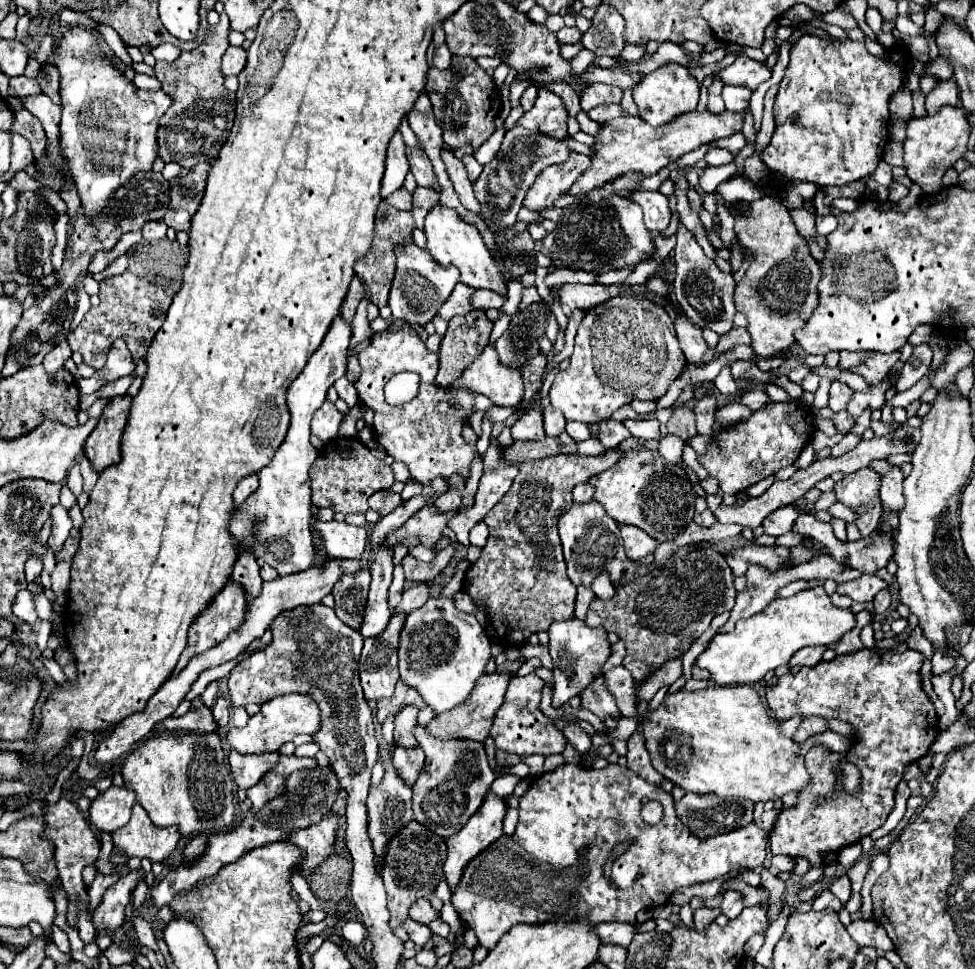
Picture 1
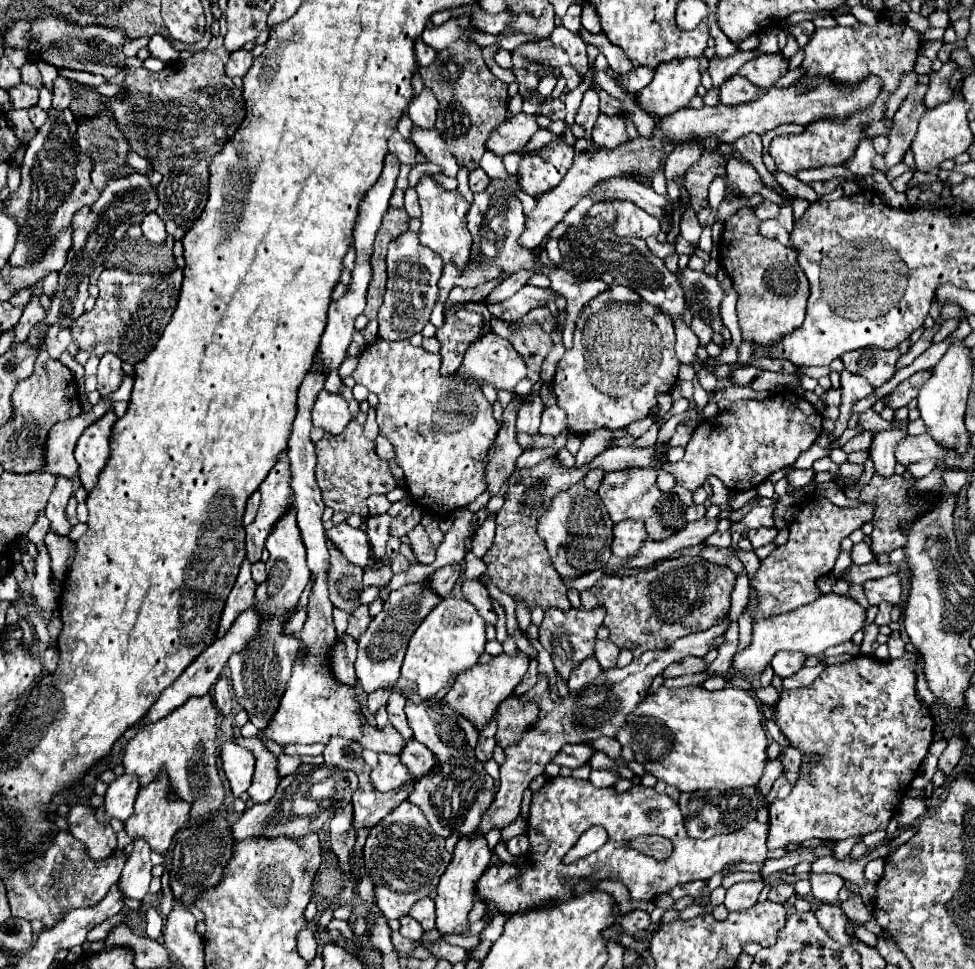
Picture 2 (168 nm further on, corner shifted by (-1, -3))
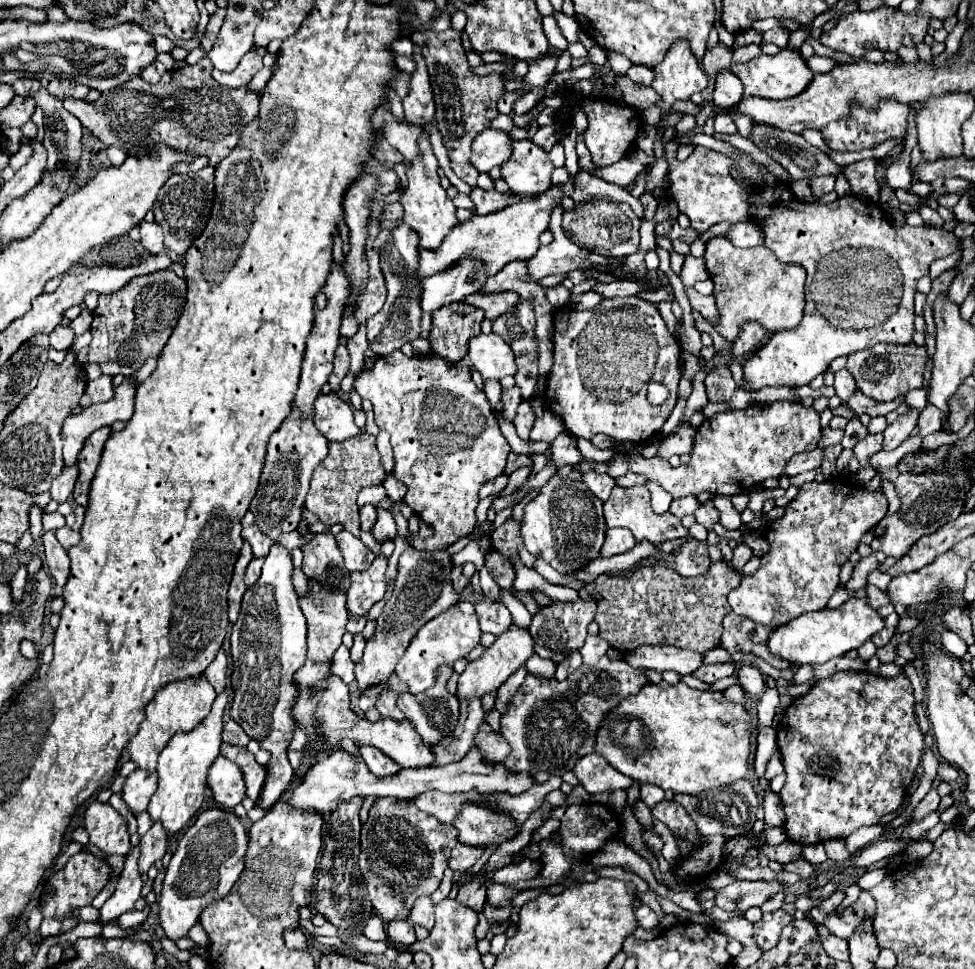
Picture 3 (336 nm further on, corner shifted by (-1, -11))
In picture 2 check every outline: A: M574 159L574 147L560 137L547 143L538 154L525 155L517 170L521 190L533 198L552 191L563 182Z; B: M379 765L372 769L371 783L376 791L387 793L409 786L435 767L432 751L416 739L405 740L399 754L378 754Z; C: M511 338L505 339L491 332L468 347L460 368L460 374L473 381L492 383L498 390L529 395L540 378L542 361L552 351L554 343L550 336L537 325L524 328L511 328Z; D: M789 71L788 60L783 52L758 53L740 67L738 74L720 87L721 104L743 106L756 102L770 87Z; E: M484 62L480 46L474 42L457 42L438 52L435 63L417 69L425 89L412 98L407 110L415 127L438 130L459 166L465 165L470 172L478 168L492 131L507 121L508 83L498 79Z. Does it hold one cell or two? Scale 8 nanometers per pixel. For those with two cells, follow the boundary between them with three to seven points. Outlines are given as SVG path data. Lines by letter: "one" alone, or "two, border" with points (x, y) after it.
A: one
B: two, border (399, 754), (401, 762), (414, 780)
C: two, border (509, 339), (511, 345), (526, 365), (525, 377), (514, 388), (514, 392)
D: two, border (738, 74), (752, 82), (765, 89)
E: two, border (425, 89), (429, 90), (438, 104), (434, 122), (435, 127)

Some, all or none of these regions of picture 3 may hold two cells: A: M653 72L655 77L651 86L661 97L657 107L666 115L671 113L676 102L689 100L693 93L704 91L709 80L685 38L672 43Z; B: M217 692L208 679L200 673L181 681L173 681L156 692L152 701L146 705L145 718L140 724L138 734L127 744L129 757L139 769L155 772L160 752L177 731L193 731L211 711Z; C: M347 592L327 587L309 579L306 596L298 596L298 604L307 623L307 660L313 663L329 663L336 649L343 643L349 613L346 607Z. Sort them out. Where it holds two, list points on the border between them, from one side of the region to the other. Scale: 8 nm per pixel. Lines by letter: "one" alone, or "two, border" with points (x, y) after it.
A: one
B: one
C: one

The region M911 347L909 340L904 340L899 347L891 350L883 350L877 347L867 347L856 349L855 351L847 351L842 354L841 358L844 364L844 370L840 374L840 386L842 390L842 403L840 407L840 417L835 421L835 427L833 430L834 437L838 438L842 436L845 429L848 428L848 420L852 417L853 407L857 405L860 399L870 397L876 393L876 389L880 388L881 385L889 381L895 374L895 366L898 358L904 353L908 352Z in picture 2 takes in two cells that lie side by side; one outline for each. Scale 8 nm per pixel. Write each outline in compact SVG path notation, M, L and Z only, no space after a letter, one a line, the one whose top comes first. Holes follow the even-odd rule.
M904 340L899 347L891 350L870 346L855 351L847 351L842 354L841 358L847 371L865 377L872 387L880 388L895 374L898 358L908 352L910 347L910 341Z
M842 370L840 374L840 386L842 390L842 403L840 407L840 417L835 421L835 427L833 430L834 437L838 438L842 436L845 429L848 428L848 420L852 417L853 407L857 405L860 399L870 397L876 393L876 389L868 383L865 377L854 375L847 371Z

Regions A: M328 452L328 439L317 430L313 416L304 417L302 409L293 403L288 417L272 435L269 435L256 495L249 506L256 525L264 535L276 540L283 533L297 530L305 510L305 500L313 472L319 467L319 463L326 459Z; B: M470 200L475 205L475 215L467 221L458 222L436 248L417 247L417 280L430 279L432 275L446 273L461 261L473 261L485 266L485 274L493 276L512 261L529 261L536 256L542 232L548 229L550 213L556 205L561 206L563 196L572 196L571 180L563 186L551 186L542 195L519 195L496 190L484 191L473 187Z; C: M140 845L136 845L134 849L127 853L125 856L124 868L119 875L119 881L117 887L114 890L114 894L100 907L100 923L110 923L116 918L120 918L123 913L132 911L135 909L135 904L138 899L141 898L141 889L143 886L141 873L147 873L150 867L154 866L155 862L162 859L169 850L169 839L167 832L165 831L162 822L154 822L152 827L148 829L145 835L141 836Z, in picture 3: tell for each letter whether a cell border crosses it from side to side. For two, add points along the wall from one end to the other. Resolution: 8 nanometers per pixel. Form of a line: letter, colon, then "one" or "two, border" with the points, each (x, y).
A: one
B: two, border (535, 197), (515, 202), (494, 212), (482, 215), (476, 214)
C: two, border (140, 845), (137, 858), (140, 874)

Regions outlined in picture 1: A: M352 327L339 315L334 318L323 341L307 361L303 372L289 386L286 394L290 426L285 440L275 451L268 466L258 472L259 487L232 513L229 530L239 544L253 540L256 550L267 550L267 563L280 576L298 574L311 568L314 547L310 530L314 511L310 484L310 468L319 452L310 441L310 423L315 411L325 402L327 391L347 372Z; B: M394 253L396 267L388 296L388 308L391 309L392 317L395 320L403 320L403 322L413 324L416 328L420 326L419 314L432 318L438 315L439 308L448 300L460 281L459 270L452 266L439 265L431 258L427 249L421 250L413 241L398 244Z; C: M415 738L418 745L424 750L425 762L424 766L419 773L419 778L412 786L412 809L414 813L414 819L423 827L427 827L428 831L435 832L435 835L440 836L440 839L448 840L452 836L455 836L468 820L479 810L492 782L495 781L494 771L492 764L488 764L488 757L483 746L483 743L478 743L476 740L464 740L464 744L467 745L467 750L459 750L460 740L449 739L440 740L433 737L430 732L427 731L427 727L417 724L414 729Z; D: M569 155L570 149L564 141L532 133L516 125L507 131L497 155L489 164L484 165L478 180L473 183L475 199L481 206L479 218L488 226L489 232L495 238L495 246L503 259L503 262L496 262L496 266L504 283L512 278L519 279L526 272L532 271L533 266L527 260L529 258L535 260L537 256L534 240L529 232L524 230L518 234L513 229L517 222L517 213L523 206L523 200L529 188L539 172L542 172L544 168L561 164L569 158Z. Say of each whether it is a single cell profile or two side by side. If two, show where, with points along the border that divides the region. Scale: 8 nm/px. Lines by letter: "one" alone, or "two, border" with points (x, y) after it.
A: one
B: one
C: one
D: one

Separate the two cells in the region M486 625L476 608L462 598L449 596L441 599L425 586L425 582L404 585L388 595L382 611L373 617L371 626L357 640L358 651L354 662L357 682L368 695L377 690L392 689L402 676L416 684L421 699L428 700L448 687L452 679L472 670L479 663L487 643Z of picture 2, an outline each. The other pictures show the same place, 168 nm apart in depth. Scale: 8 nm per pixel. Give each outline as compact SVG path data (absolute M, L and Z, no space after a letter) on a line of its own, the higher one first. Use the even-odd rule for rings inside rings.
M425 582L404 585L388 595L382 611L373 617L371 626L357 640L358 651L354 666L357 682L366 695L394 687L401 676L403 659L413 631L416 631L424 616L428 615L440 600L438 595L425 586Z
M458 597L441 599L422 623L413 631L412 638L403 659L401 676L417 686L417 694L428 700L438 691L448 687L448 683L460 674L472 670L485 652L487 623L476 608L468 601Z

